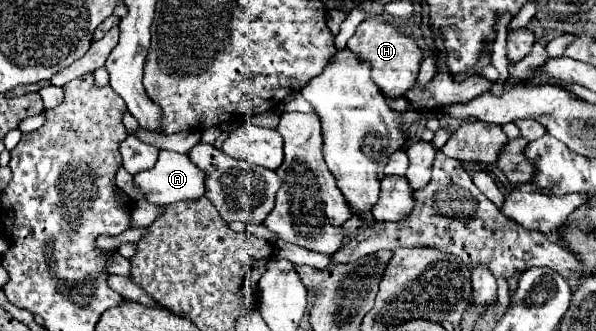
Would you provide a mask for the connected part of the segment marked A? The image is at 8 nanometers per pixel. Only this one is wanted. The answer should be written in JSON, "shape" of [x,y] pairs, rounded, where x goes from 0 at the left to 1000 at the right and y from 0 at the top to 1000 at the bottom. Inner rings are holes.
{"shape":[[[267,453],[267,477],[257,508],[223,526],[223,562],[230,562],[250,610],[267,616],[267,622],[290,616],[300,604],[337,598],[341,568],[344,568],[341,550],[344,550],[344,526],[317,483],[314,465],[297,465],[297,459],[280,459],[280,453]]]}

